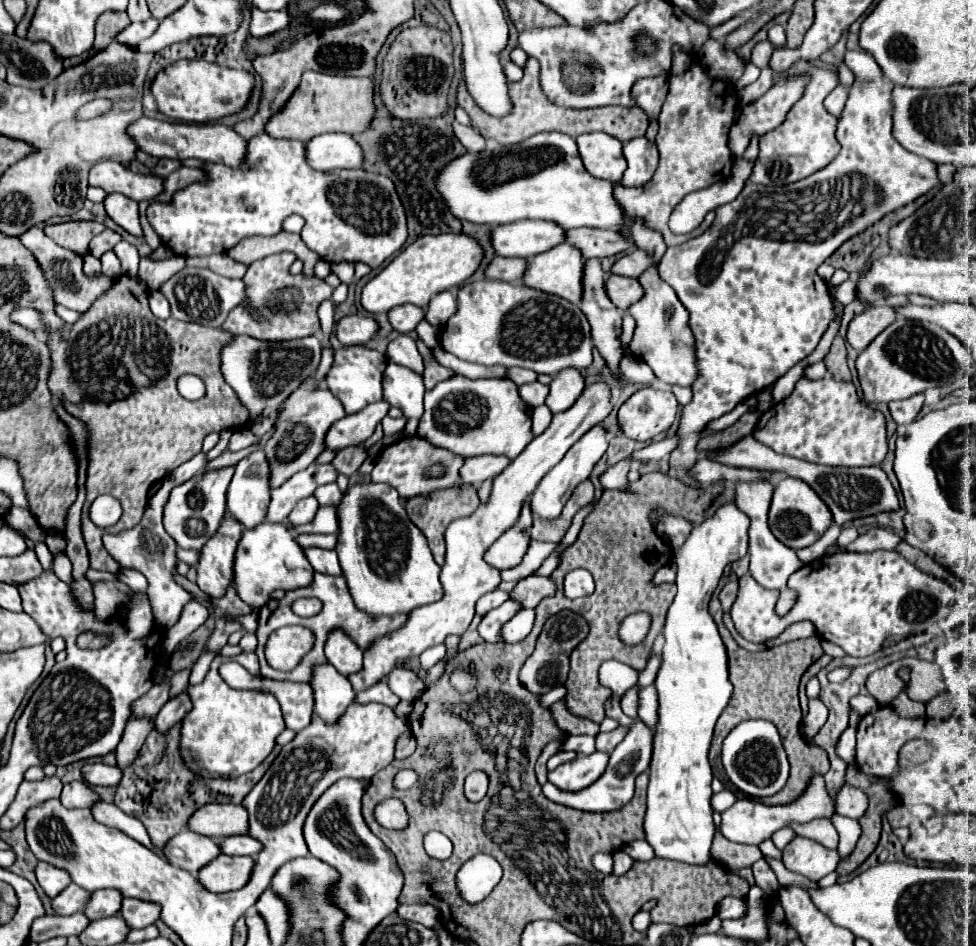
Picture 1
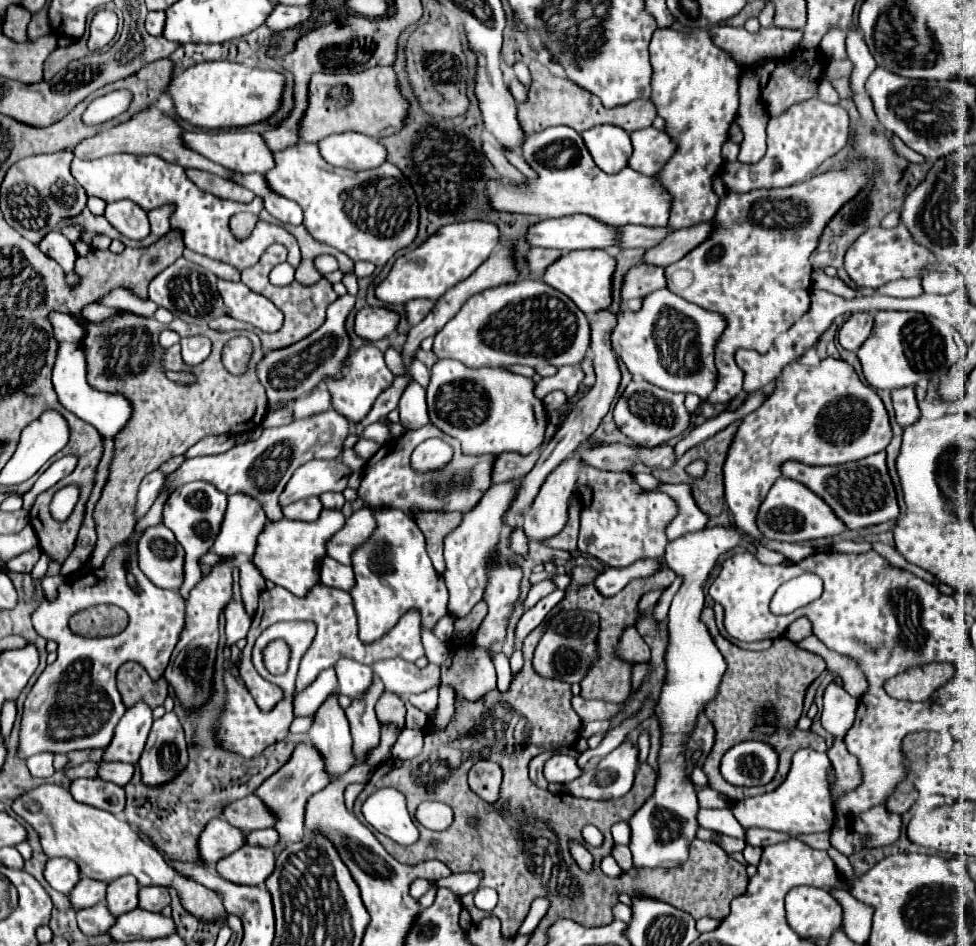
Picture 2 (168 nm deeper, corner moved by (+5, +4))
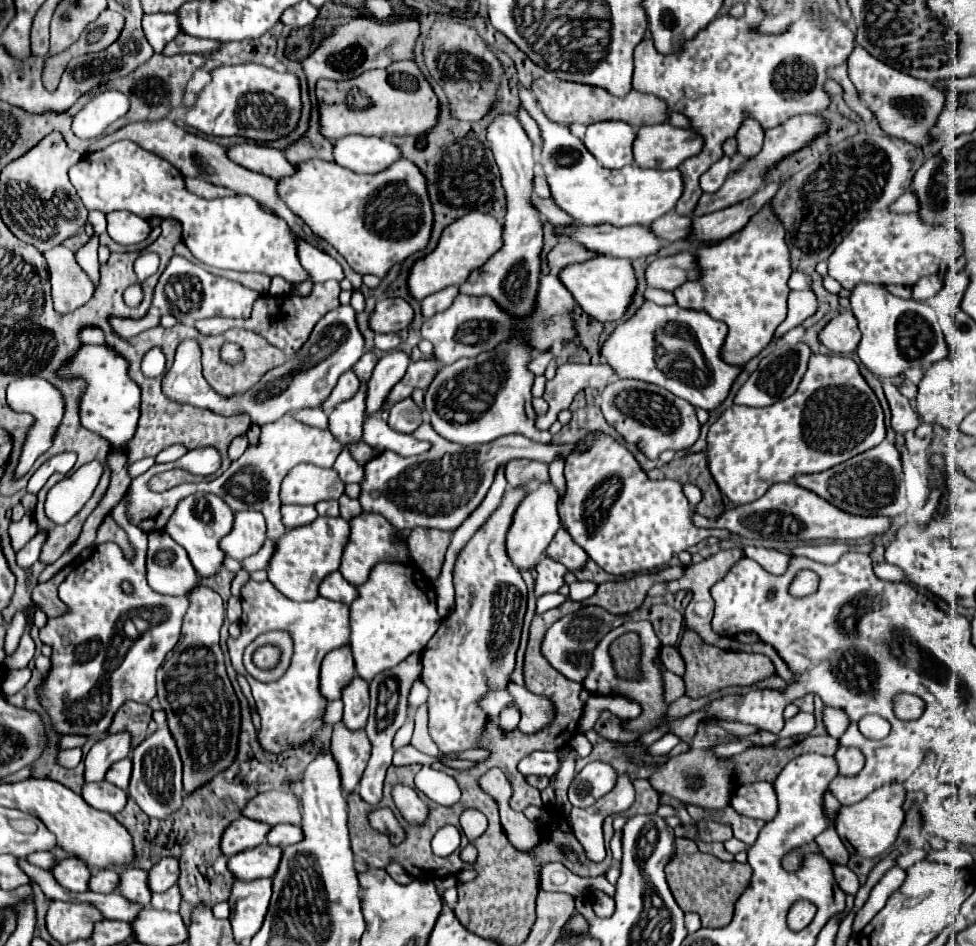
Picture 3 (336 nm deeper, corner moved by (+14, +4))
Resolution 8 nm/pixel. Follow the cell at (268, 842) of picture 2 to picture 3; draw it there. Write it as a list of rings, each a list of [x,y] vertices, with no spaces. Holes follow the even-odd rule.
[[[278,824],[278,826],[272,826],[266,840],[274,846],[290,846],[290,844],[296,844],[302,840],[302,830],[300,826],[292,826],[292,824]]]

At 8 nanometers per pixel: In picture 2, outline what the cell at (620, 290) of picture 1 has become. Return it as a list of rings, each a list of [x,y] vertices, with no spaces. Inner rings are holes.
[[[639,264],[633,270],[627,272],[625,276],[625,286],[623,286],[623,302],[631,298],[645,298],[647,294],[655,292],[655,288],[665,288],[667,278],[665,278],[665,266],[653,266],[653,264]]]

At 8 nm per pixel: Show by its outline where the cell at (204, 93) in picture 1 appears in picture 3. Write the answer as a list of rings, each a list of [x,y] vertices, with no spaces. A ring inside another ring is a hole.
[[[238,64],[238,66],[220,66],[214,68],[212,80],[200,90],[194,106],[186,112],[186,124],[208,136],[242,136],[258,142],[270,142],[286,136],[300,118],[300,86],[298,78],[290,72],[276,72],[274,68],[258,64]]]

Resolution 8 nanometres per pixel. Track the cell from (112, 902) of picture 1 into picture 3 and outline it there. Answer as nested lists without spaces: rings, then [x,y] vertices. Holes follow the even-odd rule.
[[[128,868],[120,872],[118,892],[126,896],[126,900],[134,900],[134,904],[150,906],[150,890],[148,890],[148,872],[140,868]]]

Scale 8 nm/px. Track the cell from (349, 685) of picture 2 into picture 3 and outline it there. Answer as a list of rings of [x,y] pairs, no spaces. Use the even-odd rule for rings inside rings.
[[[356,676],[354,682],[350,682],[342,690],[342,702],[344,702],[342,722],[350,730],[364,728],[368,718],[368,684],[360,676]]]

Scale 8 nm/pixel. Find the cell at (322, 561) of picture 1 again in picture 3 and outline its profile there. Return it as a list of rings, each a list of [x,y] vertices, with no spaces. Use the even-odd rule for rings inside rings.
[[[330,572],[330,576],[326,576],[320,584],[320,596],[328,598],[328,600],[352,604],[354,598],[358,596],[358,592],[350,582],[346,582],[346,578],[340,572]]]

